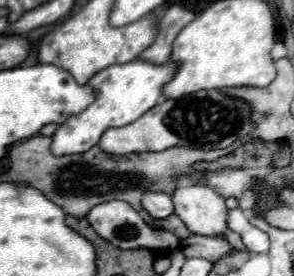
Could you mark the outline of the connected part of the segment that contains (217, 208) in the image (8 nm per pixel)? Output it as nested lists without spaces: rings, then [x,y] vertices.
[[[183,185],[173,195],[175,215],[195,235],[219,237],[227,233],[229,209],[225,199],[207,185]]]

